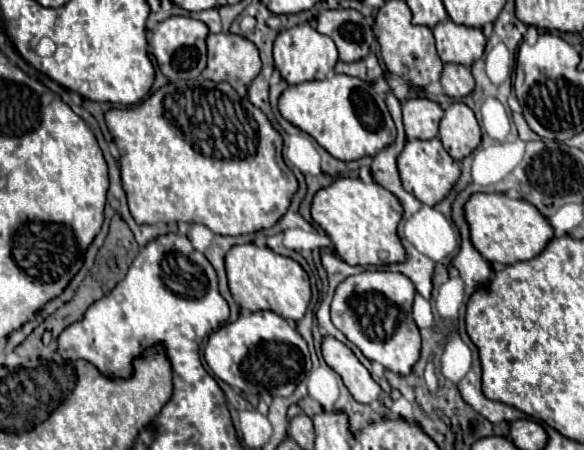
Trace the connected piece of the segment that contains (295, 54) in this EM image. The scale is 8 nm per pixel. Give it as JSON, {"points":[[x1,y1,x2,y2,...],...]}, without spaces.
{"points":[[294,26,278,34,274,42,274,62,288,84,304,84,304,82,324,80,326,76,330,76,334,64,338,62,338,50,334,42,330,42,330,38,318,34,312,26]]}

